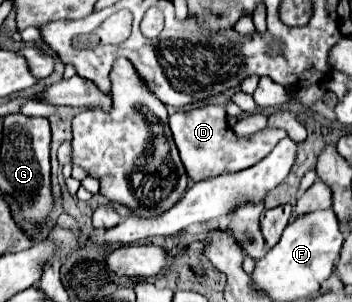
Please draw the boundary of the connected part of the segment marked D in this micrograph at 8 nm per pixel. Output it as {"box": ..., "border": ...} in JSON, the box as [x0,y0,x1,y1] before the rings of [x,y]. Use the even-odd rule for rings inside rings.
{"box":[169,104,287,182],"border":[[[213,104],[197,106],[193,110],[183,110],[169,116],[173,140],[191,180],[197,182],[219,176],[223,172],[239,172],[243,168],[249,168],[263,160],[277,146],[277,142],[287,136],[285,130],[261,130],[257,134],[251,134],[251,138],[237,138],[237,134],[233,134],[233,130],[227,126],[225,118],[225,110]]]}

